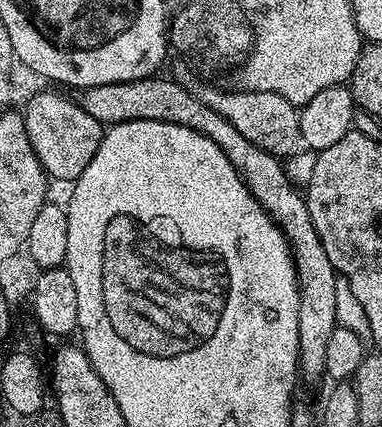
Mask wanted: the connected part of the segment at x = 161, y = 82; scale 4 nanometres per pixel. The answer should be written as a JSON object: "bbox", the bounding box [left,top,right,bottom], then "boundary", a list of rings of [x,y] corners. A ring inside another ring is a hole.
{"bbox":[75,75,339,382],"boundary":[[[154,75],[127,83],[103,83],[99,87],[78,89],[75,100],[79,107],[83,107],[83,111],[87,111],[87,115],[91,115],[91,119],[95,119],[103,127],[128,121],[175,123],[179,127],[199,131],[199,135],[207,135],[207,139],[211,139],[211,143],[215,143],[215,147],[219,147],[219,151],[227,155],[231,167],[237,169],[237,174],[243,179],[247,191],[251,191],[251,195],[265,208],[267,215],[287,239],[293,256],[299,287],[297,368],[300,380],[305,382],[324,378],[327,367],[327,343],[331,340],[331,331],[339,327],[335,319],[335,279],[339,274],[331,259],[327,259],[323,243],[319,243],[319,235],[315,231],[315,223],[311,223],[311,215],[307,211],[302,190],[285,174],[285,166],[280,156],[268,153],[263,147],[251,143],[218,112],[211,111],[205,104],[200,104],[193,96],[187,95],[183,86],[168,76],[161,76]]]}

